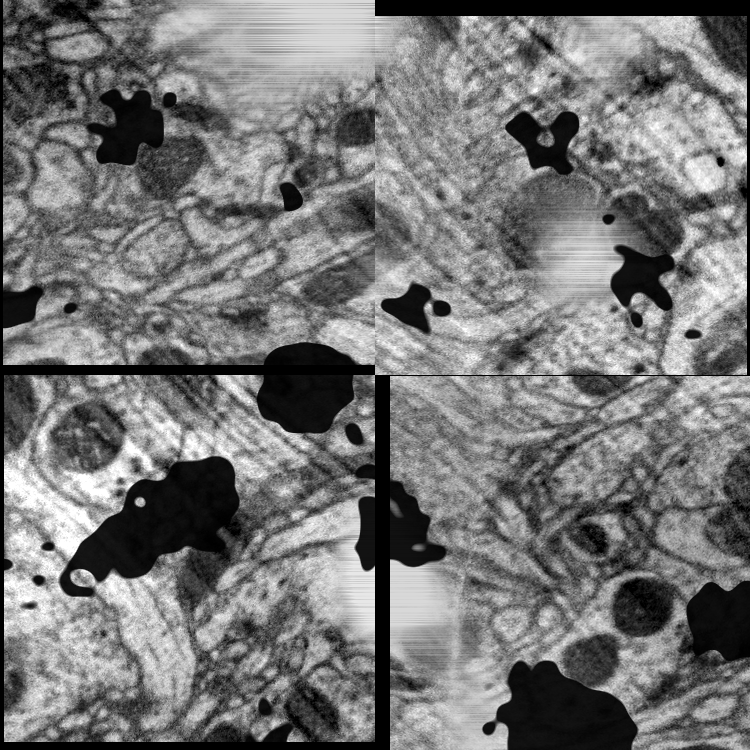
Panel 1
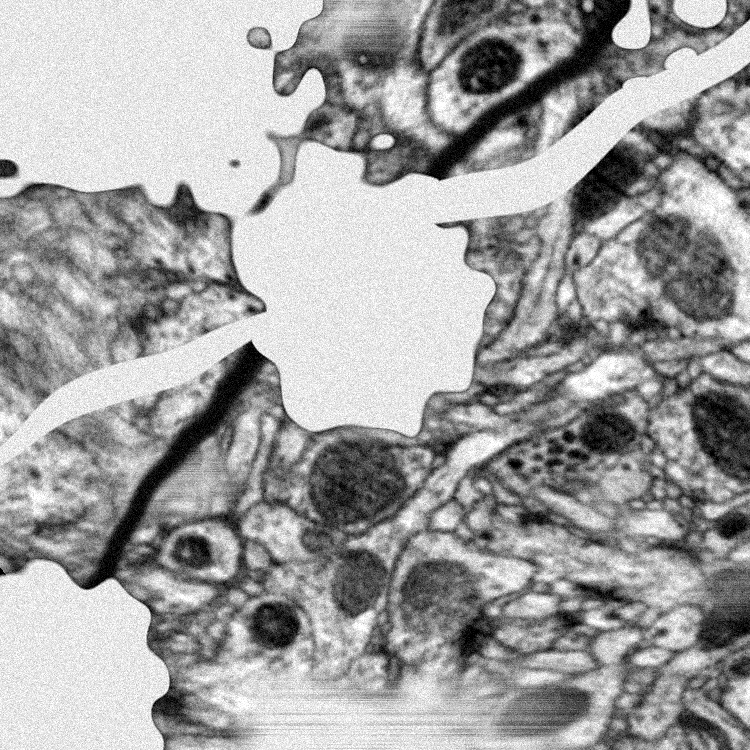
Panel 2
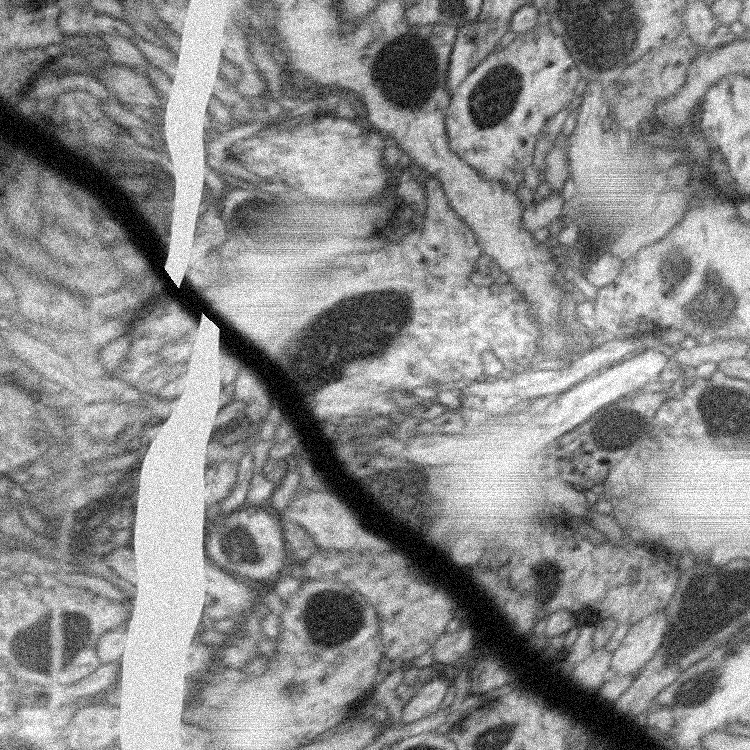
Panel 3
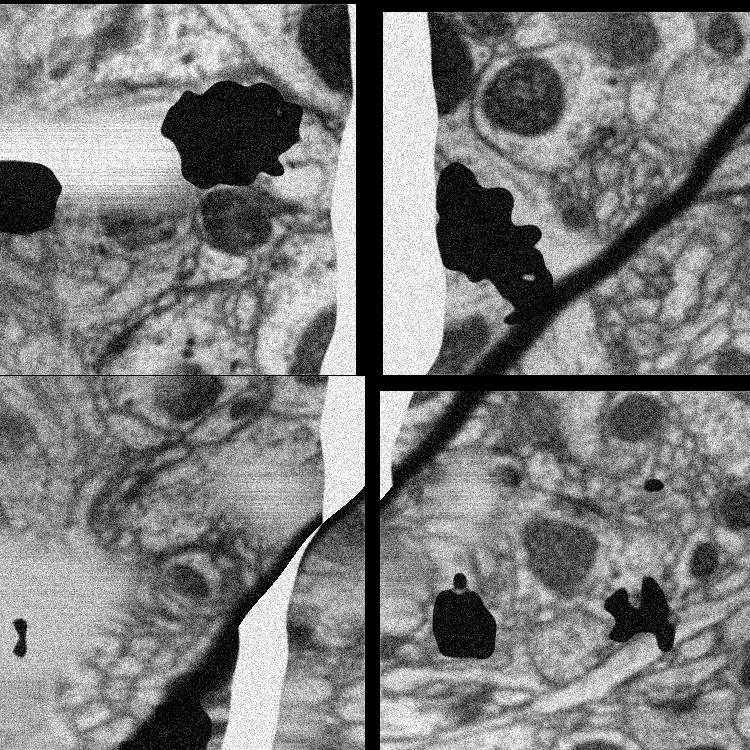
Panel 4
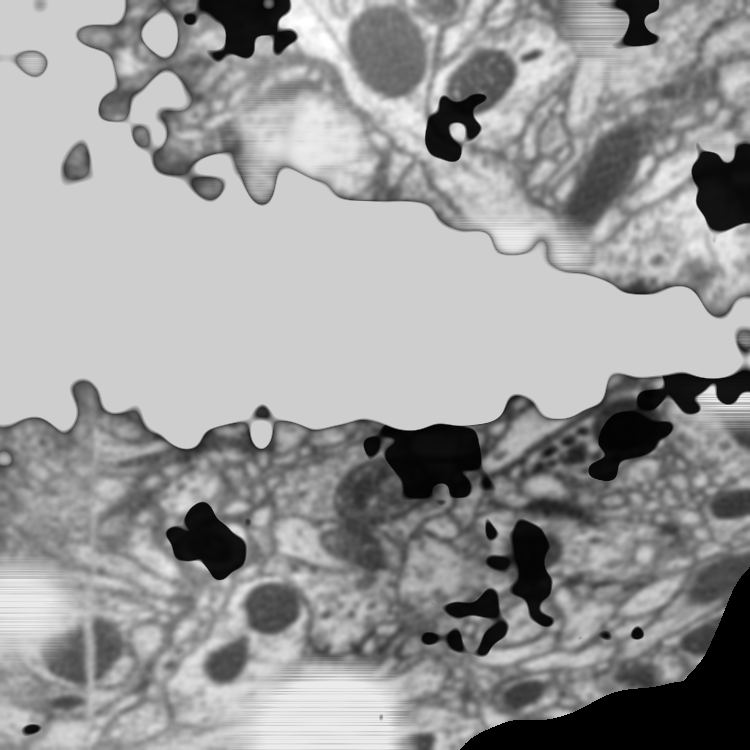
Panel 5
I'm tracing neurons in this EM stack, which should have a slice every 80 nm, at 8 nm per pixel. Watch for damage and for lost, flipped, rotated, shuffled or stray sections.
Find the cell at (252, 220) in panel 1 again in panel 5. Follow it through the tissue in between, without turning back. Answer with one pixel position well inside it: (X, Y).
(587, 617)

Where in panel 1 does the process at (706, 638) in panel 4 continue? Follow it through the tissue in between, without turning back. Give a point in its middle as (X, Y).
(256, 267)

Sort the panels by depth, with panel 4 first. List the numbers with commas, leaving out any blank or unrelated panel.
4, 1, 5, 3, 2

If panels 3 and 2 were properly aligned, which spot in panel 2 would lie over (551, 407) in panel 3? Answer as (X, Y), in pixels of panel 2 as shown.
(524, 401)

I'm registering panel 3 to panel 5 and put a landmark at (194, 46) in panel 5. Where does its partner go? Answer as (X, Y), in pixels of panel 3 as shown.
(131, 24)

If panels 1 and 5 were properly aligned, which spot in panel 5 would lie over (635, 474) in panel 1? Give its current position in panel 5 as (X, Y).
(255, 487)

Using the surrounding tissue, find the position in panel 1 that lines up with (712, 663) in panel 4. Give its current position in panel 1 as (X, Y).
(283, 275)

